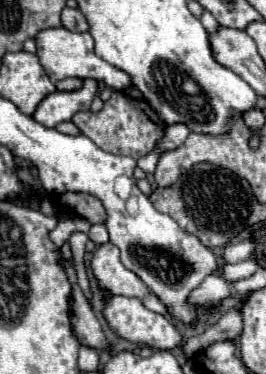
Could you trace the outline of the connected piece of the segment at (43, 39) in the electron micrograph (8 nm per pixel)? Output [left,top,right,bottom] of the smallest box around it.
[34,26,132,90]

